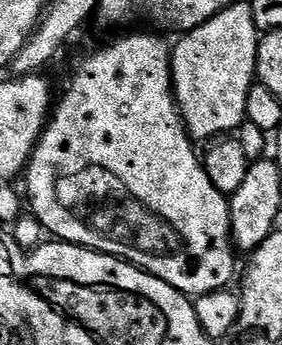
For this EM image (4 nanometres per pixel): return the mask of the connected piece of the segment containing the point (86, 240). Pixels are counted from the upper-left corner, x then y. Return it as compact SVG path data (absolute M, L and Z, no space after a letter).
M126 35L99 51L94 51L78 67L78 72L70 79L70 88L62 95L62 100L57 100L52 114L38 138L38 144L30 155L30 162L26 164L24 180L26 179L26 191L28 207L37 219L42 223L47 232L50 231L55 240L63 243L74 243L77 247L89 247L92 251L103 251L105 255L115 255L118 259L134 264L142 271L150 275L160 277L168 285L172 285L178 291L191 297L201 297L220 291L231 286L234 279L234 255L236 248L234 240L230 238L230 201L227 196L212 185L212 181L206 172L206 164L194 152L195 140L191 139L190 132L186 130L186 122L182 119L182 113L178 109L178 103L174 100L174 82L170 76L171 44L157 39L154 35Z

